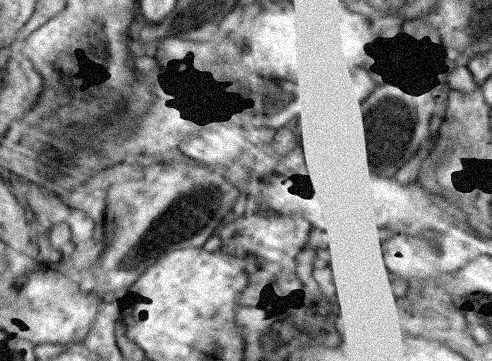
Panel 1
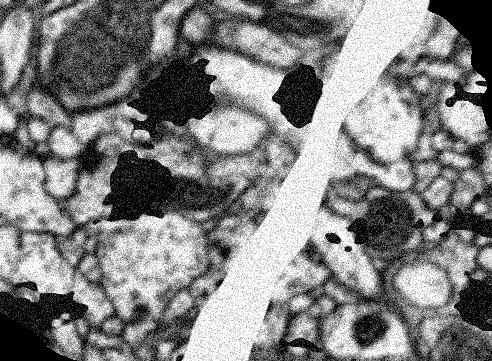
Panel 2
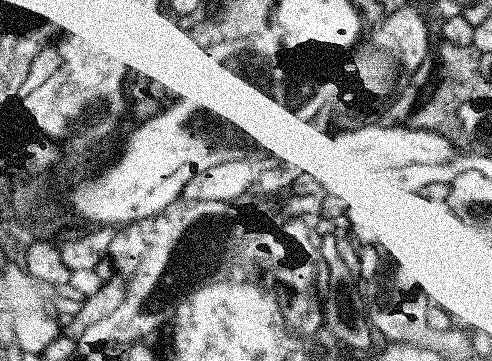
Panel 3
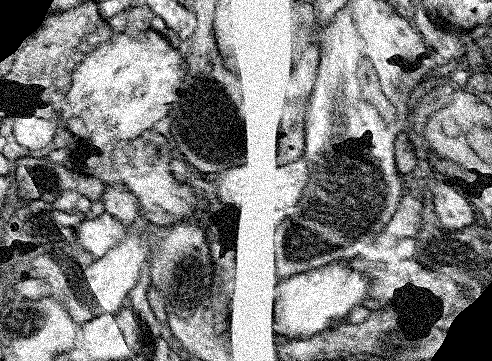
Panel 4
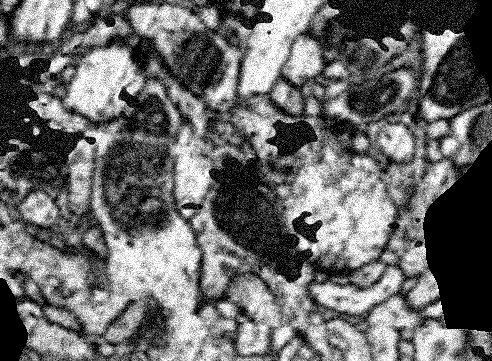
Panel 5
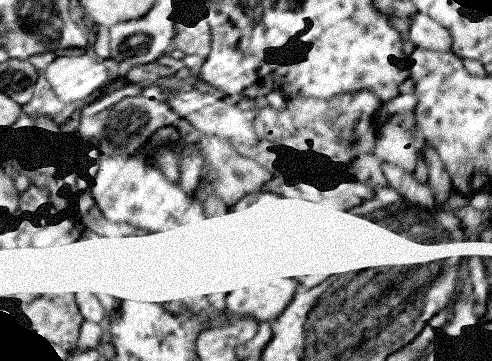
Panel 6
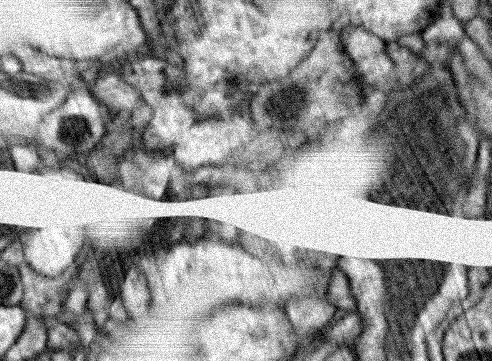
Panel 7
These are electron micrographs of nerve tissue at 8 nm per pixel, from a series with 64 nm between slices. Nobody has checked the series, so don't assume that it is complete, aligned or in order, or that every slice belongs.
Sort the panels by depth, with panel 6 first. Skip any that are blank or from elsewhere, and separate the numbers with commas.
6, 7, 2, 1, 3, 5, 4

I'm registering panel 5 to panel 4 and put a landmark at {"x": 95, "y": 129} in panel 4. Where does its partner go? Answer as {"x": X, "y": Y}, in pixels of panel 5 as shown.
{"x": 339, "y": 165}

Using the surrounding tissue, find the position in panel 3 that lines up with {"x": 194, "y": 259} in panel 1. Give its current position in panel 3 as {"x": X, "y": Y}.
{"x": 227, "y": 295}

